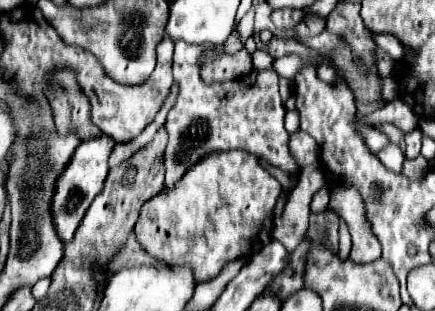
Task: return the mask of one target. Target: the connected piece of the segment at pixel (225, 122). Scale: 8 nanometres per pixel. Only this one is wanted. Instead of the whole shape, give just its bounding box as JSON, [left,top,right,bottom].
[165,40,297,186]

